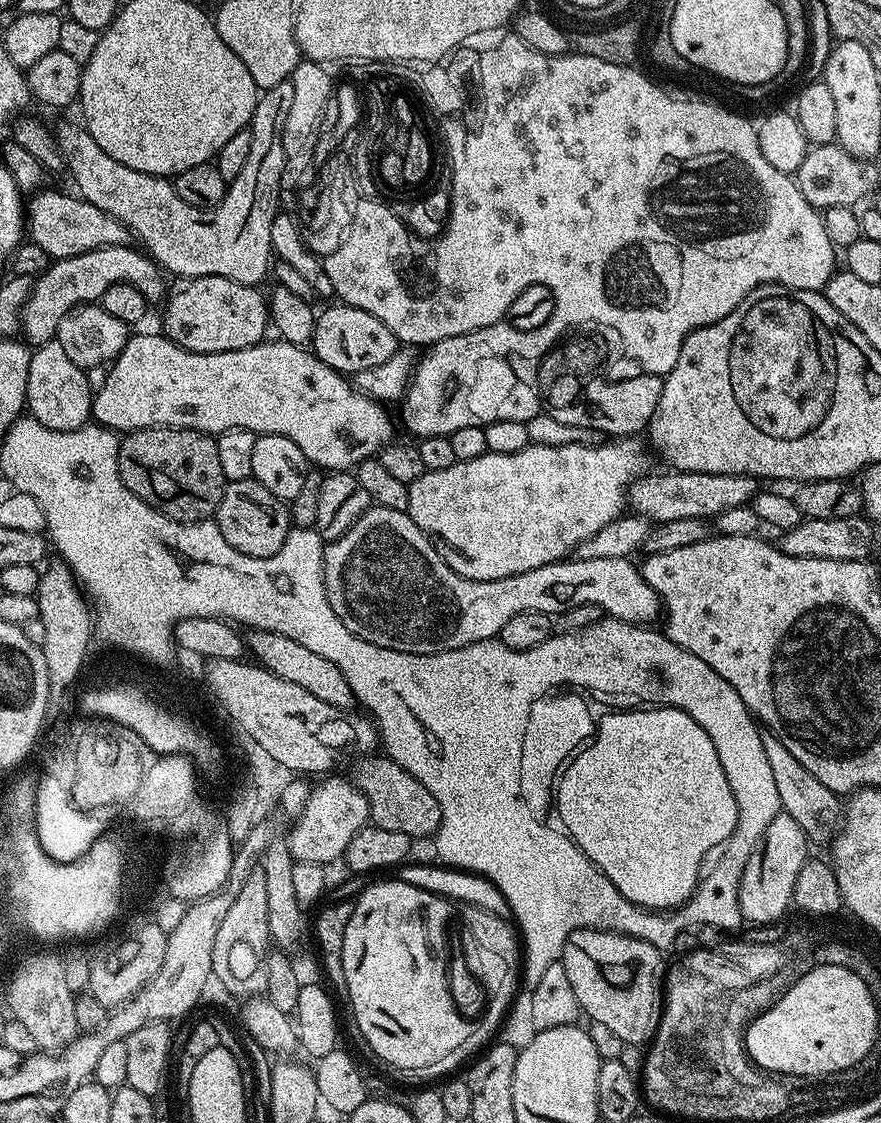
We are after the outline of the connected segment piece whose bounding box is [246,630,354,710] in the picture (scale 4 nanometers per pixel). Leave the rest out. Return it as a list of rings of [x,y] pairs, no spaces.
[[[252,630],[247,633],[246,644],[254,655],[255,663],[261,668],[270,670],[278,674],[278,678],[286,678],[286,682],[295,682],[297,686],[302,686],[305,690],[310,690],[310,694],[322,698],[322,702],[330,702],[330,706],[338,706],[345,710],[351,709],[354,704],[354,697],[350,690],[350,682],[338,670],[330,658],[322,658],[322,654],[314,654],[314,650],[306,650],[306,646],[298,646],[294,638],[286,638],[286,634],[277,632],[262,632]]]

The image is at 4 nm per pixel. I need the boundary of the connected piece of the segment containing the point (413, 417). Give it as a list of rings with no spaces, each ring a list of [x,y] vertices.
[[[506,322],[499,324],[491,324],[485,328],[474,330],[470,334],[462,334],[454,338],[446,338],[439,340],[437,344],[431,345],[427,349],[428,352],[419,357],[416,370],[412,373],[412,381],[408,383],[408,391],[404,393],[404,399],[399,405],[400,416],[404,419],[404,424],[410,431],[416,435],[416,438],[423,438],[425,436],[452,436],[454,430],[462,430],[465,426],[478,426],[483,428],[485,424],[490,422],[522,422],[527,424],[530,418],[534,418],[542,410],[540,404],[540,392],[536,389],[536,384],[532,380],[520,380],[520,360],[522,362],[540,362],[545,359],[545,356],[540,352],[536,352],[536,330],[514,330],[514,326],[510,326]]]

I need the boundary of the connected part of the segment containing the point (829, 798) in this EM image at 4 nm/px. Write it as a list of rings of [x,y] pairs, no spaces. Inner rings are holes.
[[[762,735],[762,746],[766,750],[766,762],[770,762],[770,771],[774,773],[782,811],[802,826],[804,835],[813,845],[831,845],[842,827],[841,797],[822,786],[822,782],[818,782],[818,778],[814,778],[814,774],[810,774],[810,770],[806,770],[806,766],[802,766],[802,762],[798,762],[798,758],[794,758],[794,754],[790,754],[776,736]]]

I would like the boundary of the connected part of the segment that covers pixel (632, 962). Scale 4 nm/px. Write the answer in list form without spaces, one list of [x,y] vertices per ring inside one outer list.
[[[583,928],[566,938],[559,963],[566,966],[585,1017],[601,1024],[620,1042],[643,1045],[651,1041],[660,1025],[662,989],[666,984],[666,963],[660,956],[661,949],[642,942],[642,938]]]

